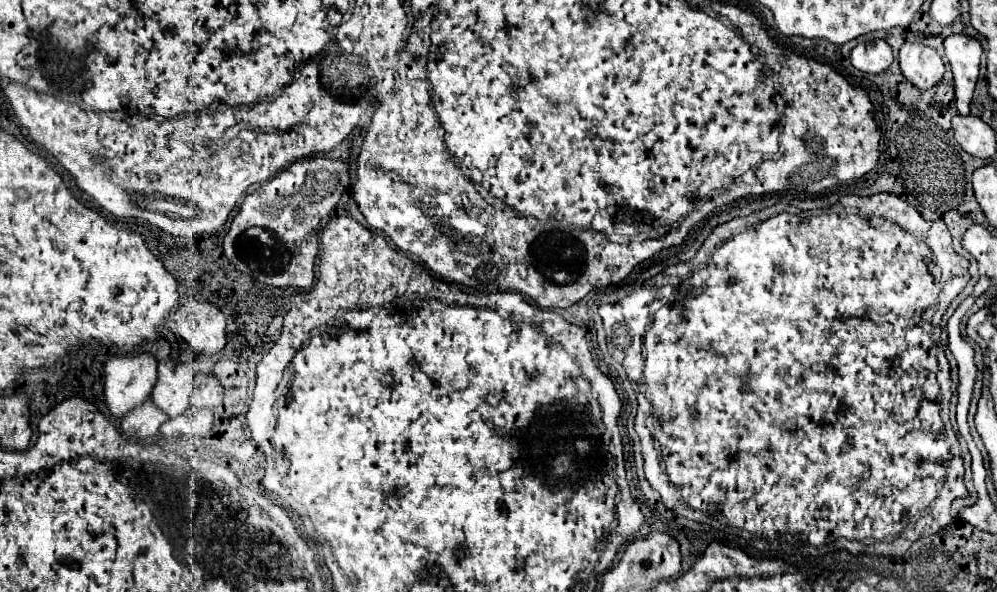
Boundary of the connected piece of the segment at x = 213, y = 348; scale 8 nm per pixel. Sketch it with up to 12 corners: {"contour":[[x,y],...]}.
{"contour":[[189,298],[177,332],[197,356],[225,348],[225,316]]}

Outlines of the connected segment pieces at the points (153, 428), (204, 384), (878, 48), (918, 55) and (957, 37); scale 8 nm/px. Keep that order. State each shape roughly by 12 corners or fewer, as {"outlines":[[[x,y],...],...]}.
{"outlines":[[[147,400],[125,418],[125,438],[153,438],[167,416]],[[197,374],[191,404],[215,408],[223,386],[211,374]],[[885,40],[857,44],[851,64],[861,72],[881,74],[893,52]],[[923,44],[899,50],[903,76],[919,90],[941,82],[945,66]],[[951,34],[945,54],[955,80],[955,106],[971,112],[981,44]]]}

